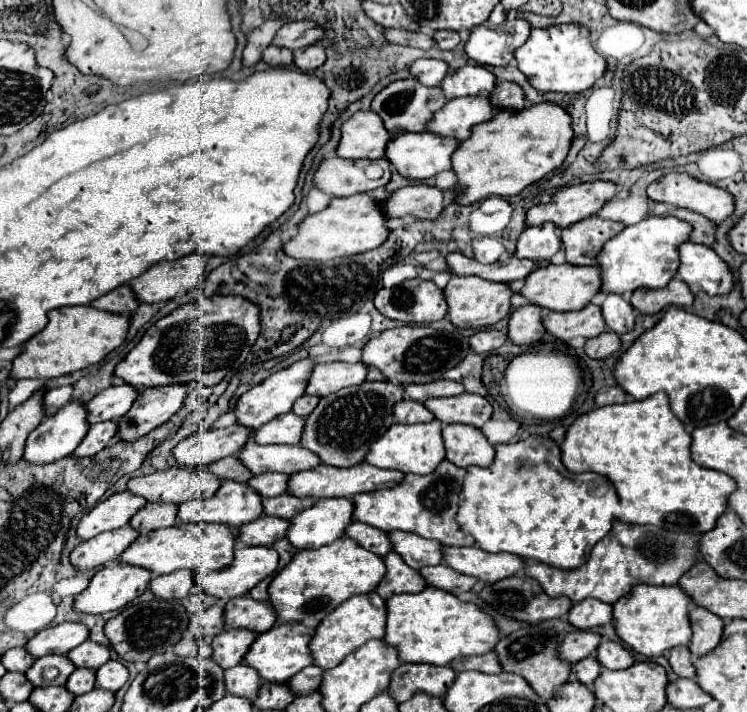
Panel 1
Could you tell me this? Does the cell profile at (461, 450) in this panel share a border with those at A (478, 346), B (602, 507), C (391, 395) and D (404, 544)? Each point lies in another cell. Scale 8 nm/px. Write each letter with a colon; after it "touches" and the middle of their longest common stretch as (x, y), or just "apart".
A: apart
B: touches (484, 466)
C: apart
D: apart

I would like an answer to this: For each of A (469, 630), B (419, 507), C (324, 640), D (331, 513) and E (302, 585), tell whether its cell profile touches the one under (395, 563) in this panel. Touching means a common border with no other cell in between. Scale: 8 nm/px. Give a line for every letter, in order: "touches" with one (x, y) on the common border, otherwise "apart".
A: touches (406, 593)
B: apart
C: touches (380, 595)
D: apart
E: touches (383, 573)

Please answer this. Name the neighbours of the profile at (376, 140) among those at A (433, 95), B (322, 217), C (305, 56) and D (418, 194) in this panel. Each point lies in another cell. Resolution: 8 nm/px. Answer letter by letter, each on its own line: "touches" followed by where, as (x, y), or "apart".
A: touches (382, 121)
B: apart
C: apart
D: apart

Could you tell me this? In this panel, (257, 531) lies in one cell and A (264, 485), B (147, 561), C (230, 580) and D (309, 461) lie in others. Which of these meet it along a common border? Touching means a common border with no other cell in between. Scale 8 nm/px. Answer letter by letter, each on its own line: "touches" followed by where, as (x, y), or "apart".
A: apart
B: touches (235, 537)
C: touches (254, 545)
D: apart

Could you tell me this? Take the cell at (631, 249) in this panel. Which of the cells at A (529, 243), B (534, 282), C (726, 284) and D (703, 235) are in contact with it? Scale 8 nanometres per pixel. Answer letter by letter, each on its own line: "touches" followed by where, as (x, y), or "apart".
A: apart
B: touches (600, 277)
C: touches (677, 255)
D: touches (683, 220)

